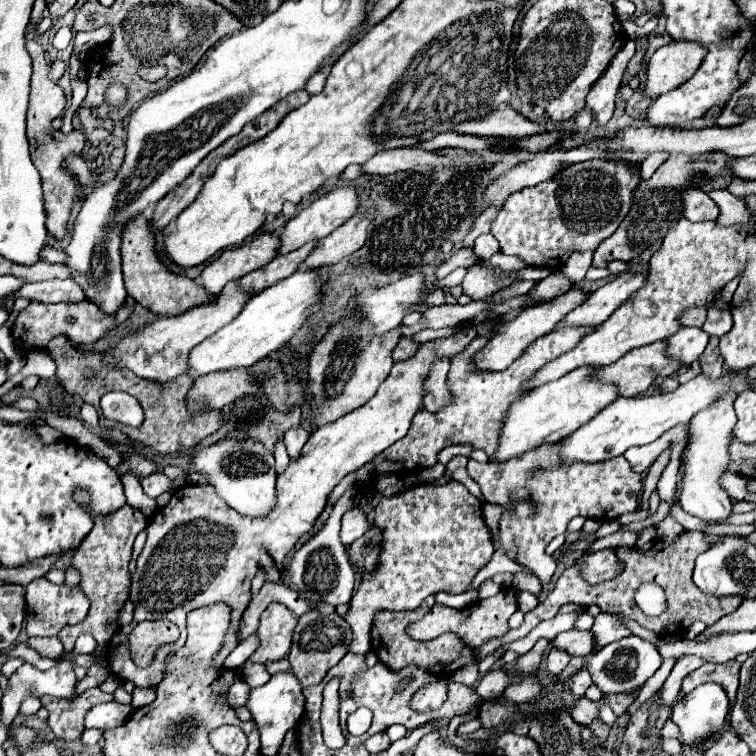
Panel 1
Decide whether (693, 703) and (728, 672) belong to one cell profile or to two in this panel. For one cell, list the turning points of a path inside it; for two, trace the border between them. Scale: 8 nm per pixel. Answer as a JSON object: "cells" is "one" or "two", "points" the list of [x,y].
{"cells":"two","points":[[680,697],[688,696],[688,694],[691,694],[698,686],[701,686],[705,683],[718,683],[722,685],[722,688],[724,688]]}

